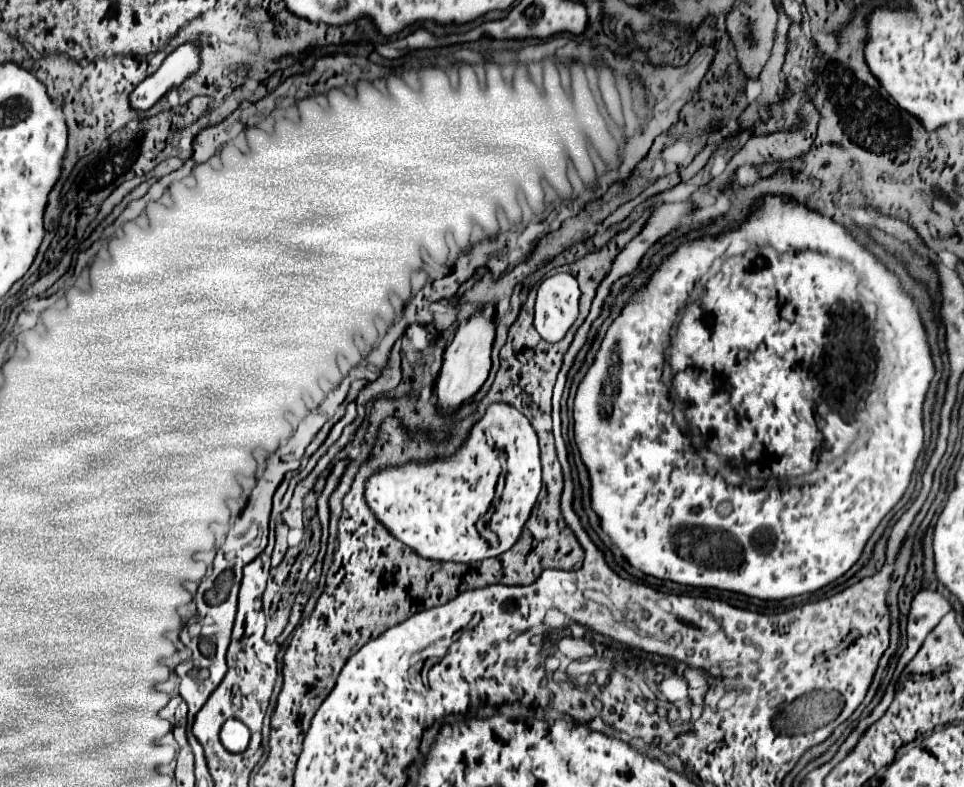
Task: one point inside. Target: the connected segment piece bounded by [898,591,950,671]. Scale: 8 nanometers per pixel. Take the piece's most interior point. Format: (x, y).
(927, 608)

